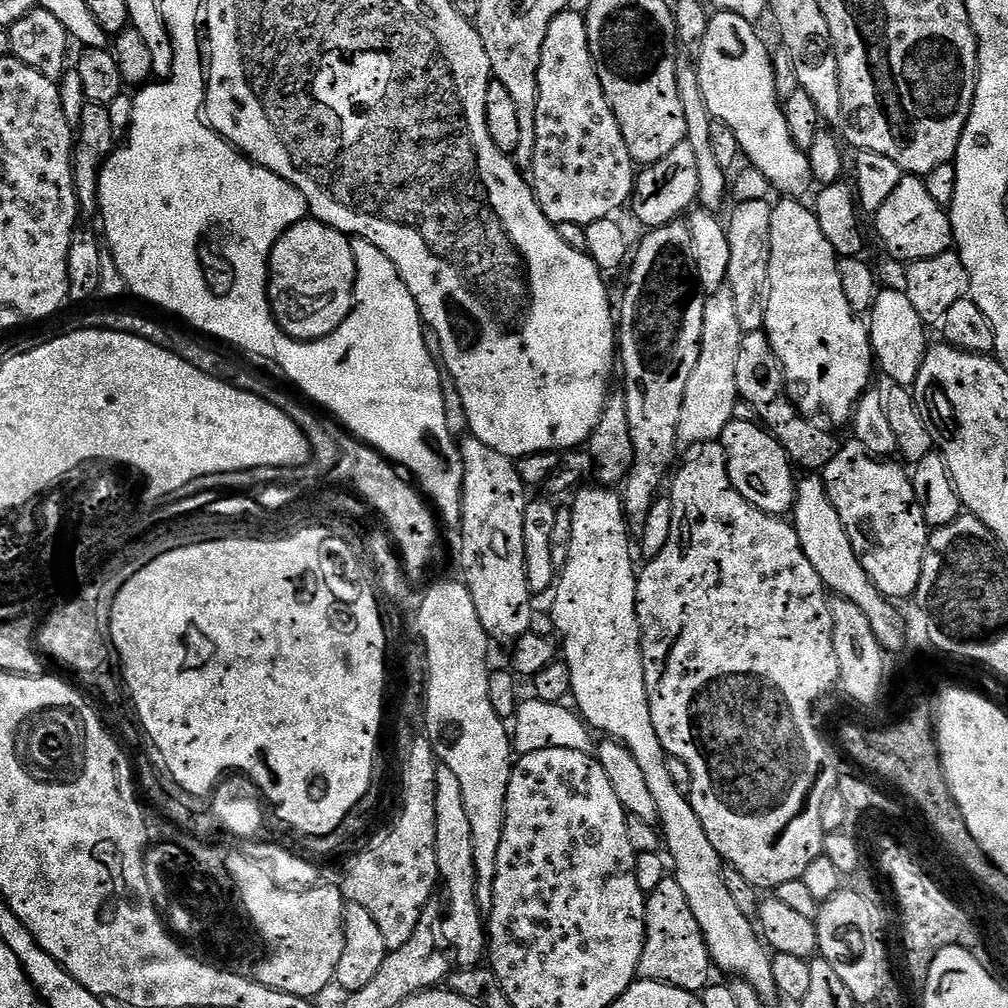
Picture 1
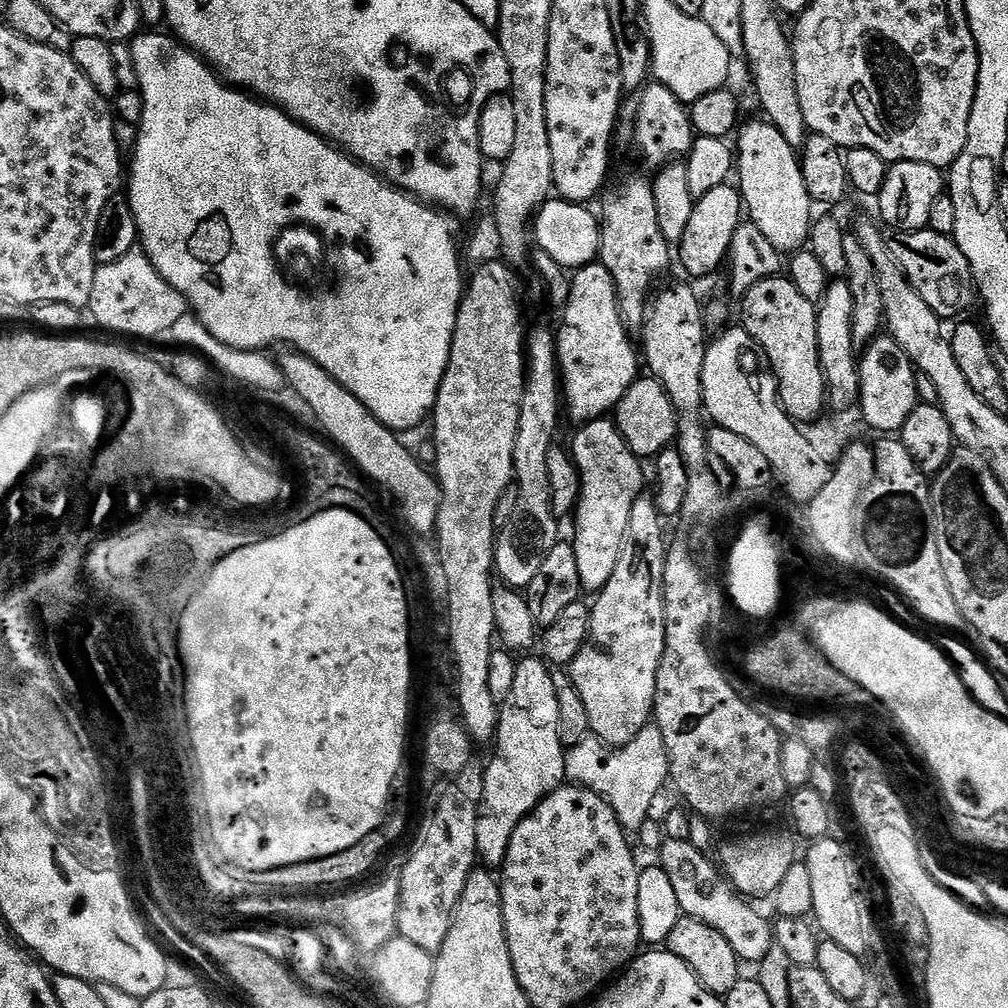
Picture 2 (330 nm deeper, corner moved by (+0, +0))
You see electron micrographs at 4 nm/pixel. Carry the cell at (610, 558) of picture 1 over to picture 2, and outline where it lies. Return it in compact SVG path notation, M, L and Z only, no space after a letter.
M612 418L589 420L575 429L576 437L572 440L570 455L580 472L580 498L575 505L576 540L571 541L574 554L578 558L578 578L581 589L592 589L593 592L605 588L612 580L614 566L618 566L618 554L622 550L622 542L626 538L626 530L630 522L630 510L642 489L636 484L636 471L642 467L641 461L628 449L622 434L616 428Z

